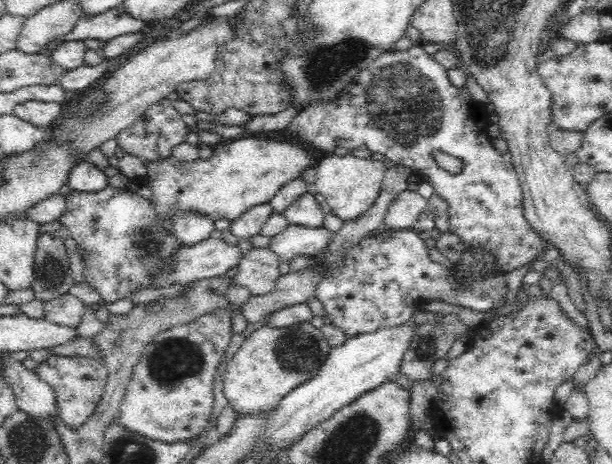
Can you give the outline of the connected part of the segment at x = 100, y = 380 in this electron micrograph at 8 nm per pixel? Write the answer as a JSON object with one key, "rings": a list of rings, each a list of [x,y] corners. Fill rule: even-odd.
{"rings":[[[52,356],[40,363],[36,375],[56,394],[58,416],[69,428],[79,428],[93,414],[106,384],[107,369],[91,356]]]}

